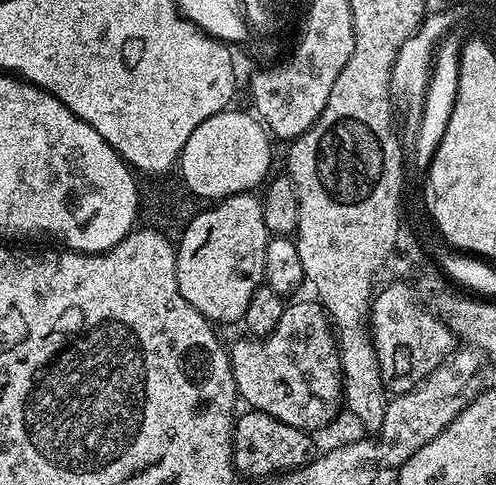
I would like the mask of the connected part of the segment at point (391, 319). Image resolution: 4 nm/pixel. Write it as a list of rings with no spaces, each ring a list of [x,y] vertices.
[[[393,280],[371,300],[370,336],[378,367],[393,394],[410,391],[443,365],[458,349],[458,338],[451,327],[435,312],[427,313],[420,306],[411,284]]]

